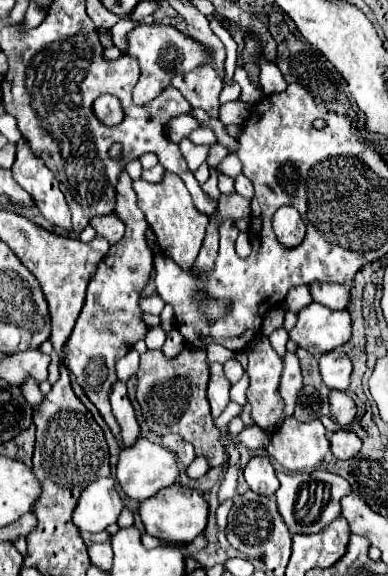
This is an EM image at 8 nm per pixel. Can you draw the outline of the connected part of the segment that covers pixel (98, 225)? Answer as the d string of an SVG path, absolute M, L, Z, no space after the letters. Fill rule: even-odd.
M94 216L90 220L90 226L96 230L96 234L104 236L110 244L116 244L124 236L124 224L118 216Z

